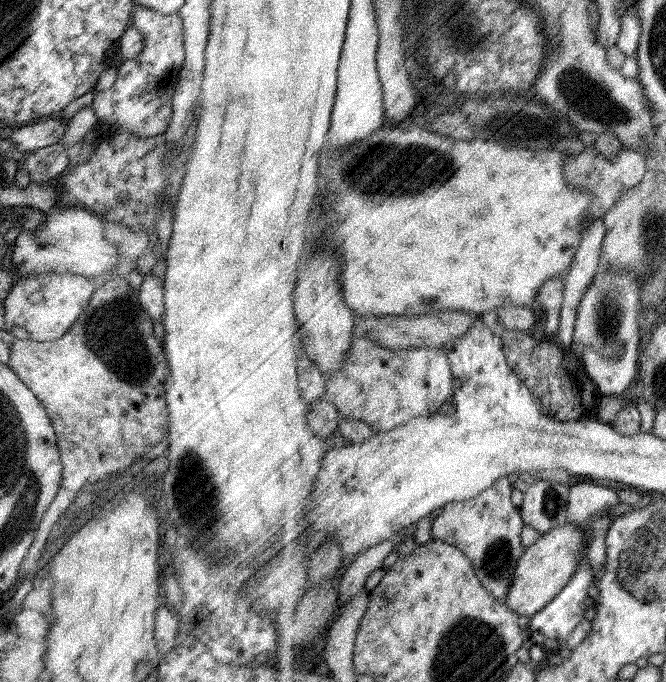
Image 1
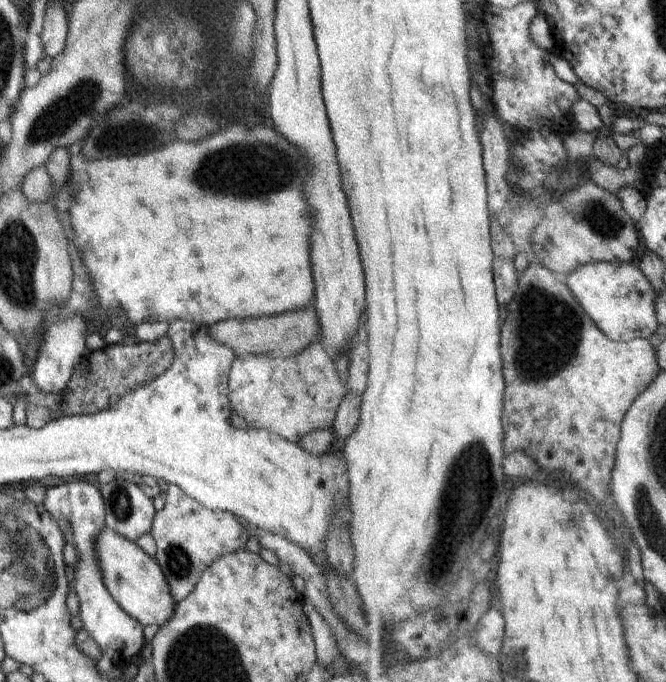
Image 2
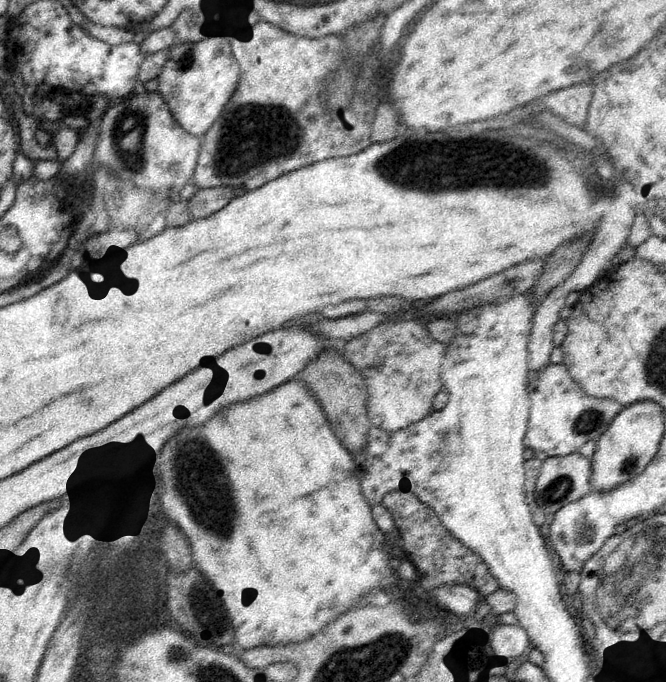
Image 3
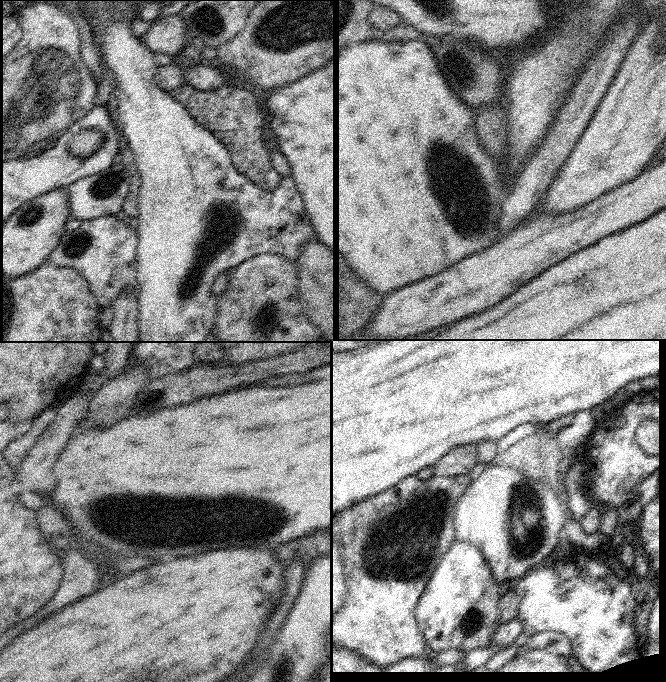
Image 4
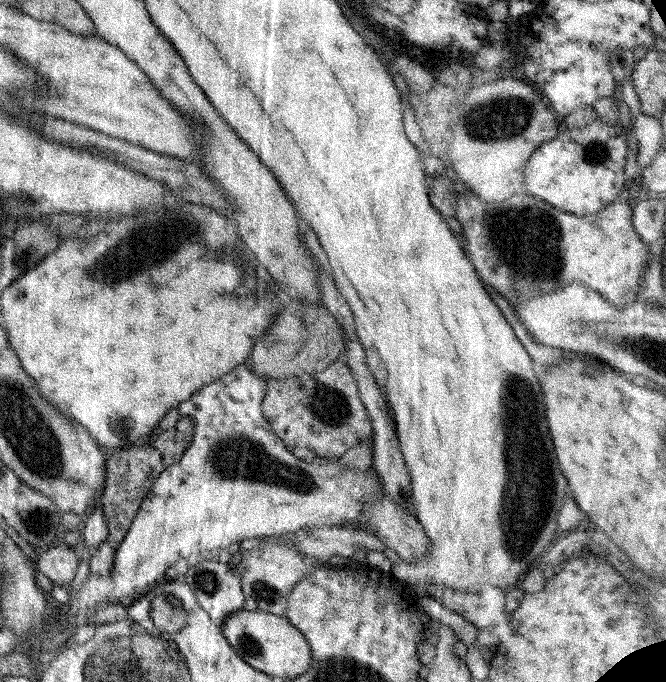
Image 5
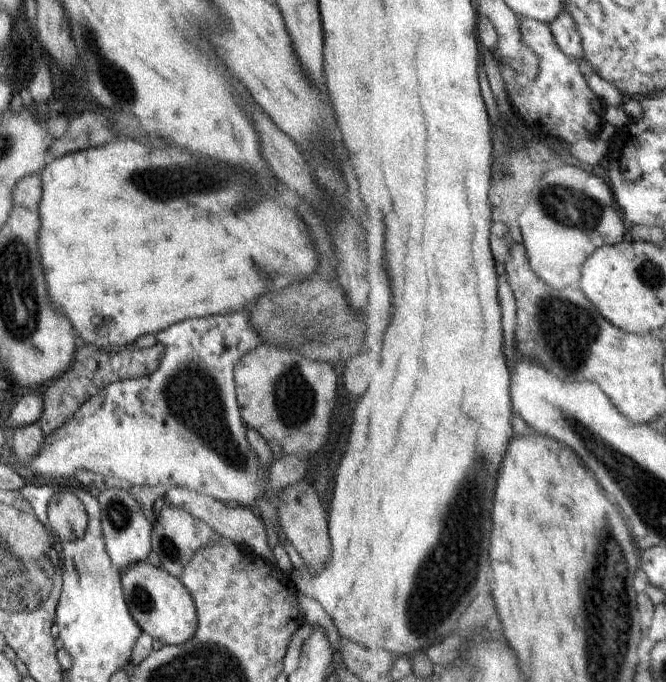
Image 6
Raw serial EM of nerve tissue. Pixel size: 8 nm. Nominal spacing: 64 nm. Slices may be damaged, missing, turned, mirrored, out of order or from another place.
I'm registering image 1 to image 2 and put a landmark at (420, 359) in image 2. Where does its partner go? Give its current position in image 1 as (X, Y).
(240, 367)

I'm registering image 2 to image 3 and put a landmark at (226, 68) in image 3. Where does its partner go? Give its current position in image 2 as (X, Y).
(626, 326)

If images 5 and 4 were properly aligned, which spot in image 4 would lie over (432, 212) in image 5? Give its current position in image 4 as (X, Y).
(451, 445)

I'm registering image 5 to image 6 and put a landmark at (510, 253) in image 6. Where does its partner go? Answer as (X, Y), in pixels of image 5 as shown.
(449, 192)

